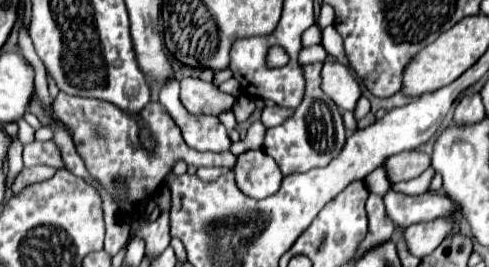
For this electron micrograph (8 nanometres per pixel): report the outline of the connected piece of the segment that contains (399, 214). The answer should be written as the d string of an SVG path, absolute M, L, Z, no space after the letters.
M393 189L383 197L387 217L397 225L397 227L409 227L413 223L421 221L431 221L447 213L457 213L457 207L439 193L427 191L421 195L401 195L395 193Z

